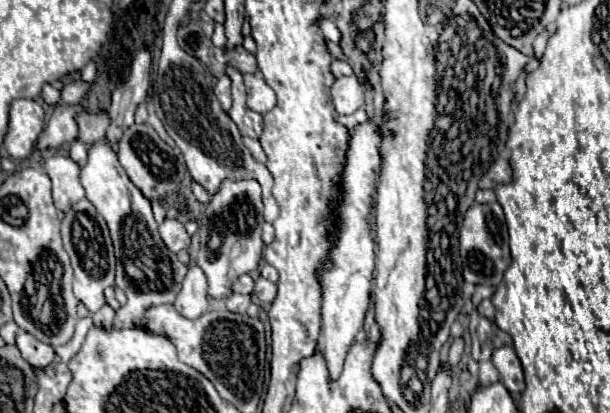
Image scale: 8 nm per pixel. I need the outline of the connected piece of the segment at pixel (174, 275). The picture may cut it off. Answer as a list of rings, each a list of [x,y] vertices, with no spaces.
[[[96,143],[88,147],[86,165],[80,169],[80,183],[86,189],[86,199],[108,223],[118,259],[116,285],[124,289],[128,297],[128,303],[116,311],[114,327],[122,329],[140,325],[140,319],[148,307],[174,301],[186,275],[186,265],[182,265],[176,255],[162,243],[158,235],[158,223],[152,217],[150,201],[128,179],[110,143]]]

